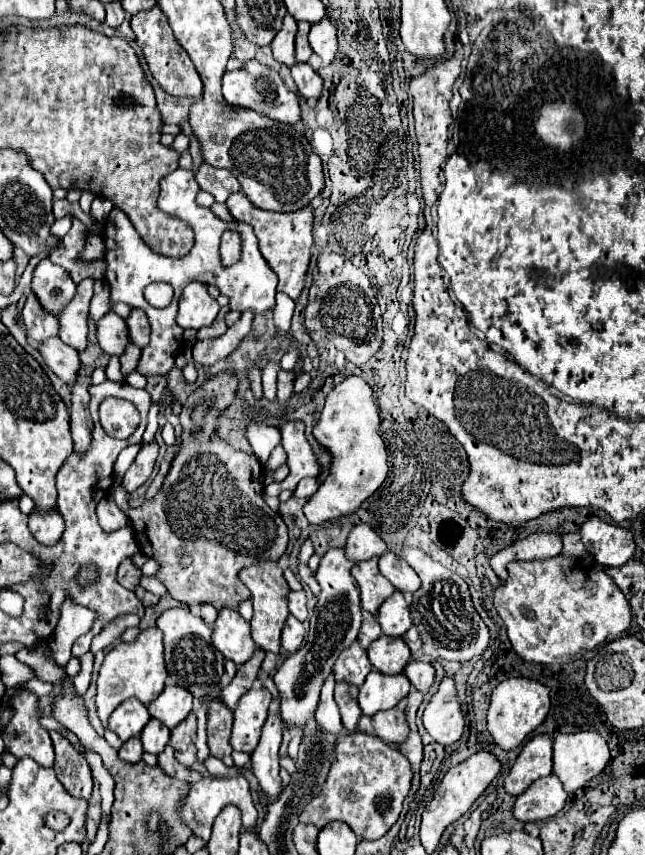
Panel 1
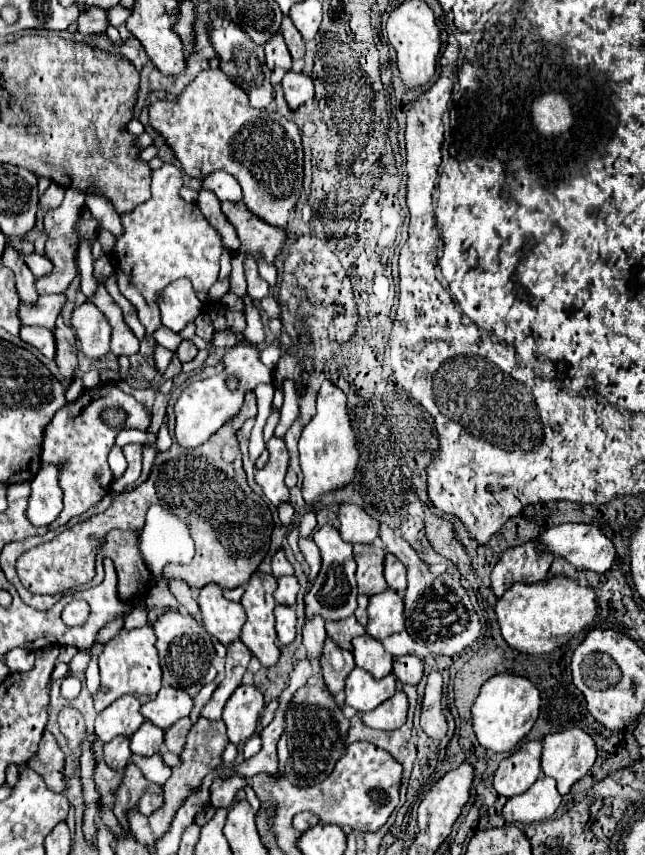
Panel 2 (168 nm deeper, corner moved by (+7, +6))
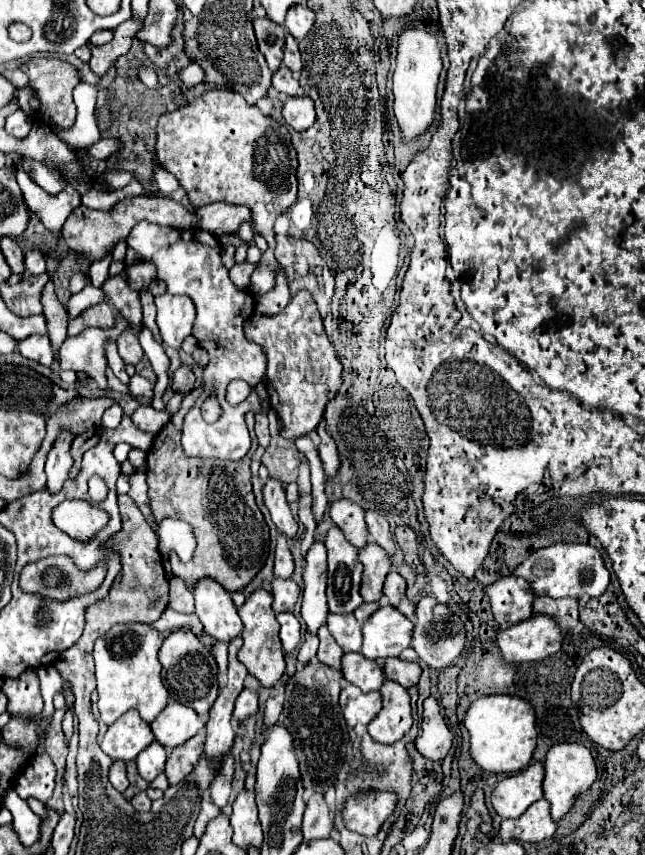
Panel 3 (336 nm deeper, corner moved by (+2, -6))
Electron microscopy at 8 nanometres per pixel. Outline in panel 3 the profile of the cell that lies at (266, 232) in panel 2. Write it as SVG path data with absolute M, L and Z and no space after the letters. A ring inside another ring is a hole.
M213 202L195 210L197 226L209 230L213 236L221 236L225 232L237 232L241 218L251 218L247 206L233 206L223 202Z

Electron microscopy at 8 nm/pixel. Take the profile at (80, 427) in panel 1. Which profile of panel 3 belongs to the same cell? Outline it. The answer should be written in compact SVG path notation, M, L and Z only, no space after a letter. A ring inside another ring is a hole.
M51 282L43 288L43 298L41 300L43 300L43 314L47 316L47 330L49 330L47 334L49 334L49 340L53 344L53 350L57 352L59 346L63 344L63 340L67 338L69 314L61 306L61 302L57 300Z

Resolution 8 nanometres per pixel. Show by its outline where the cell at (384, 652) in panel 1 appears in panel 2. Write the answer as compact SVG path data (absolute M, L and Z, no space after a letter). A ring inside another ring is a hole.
M366 634L352 640L352 656L354 656L354 664L366 670L368 674L372 674L372 678L376 680L392 672L392 656L384 650L382 642Z

